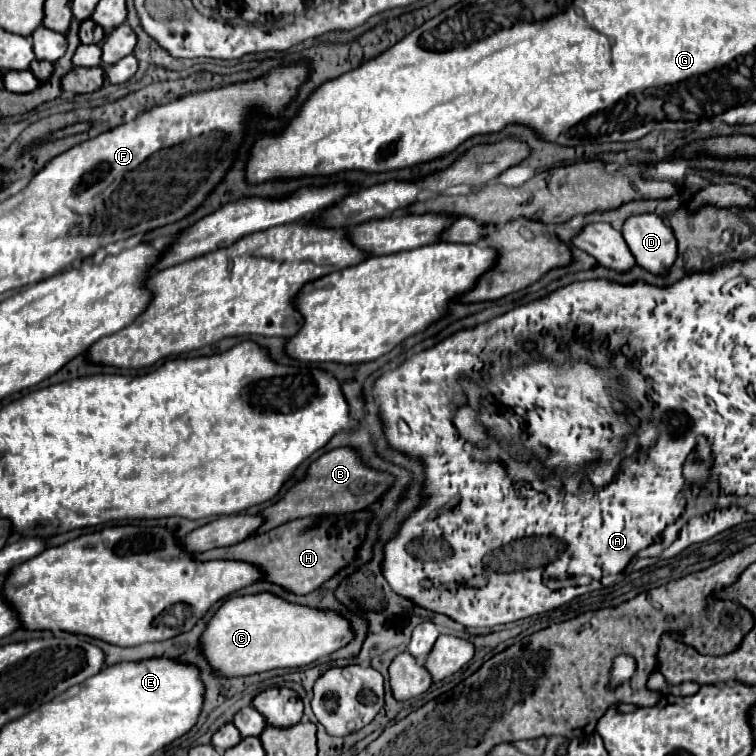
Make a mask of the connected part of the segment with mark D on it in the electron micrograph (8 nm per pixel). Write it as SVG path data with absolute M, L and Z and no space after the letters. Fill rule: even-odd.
M631 214L623 224L623 238L637 264L663 274L677 258L677 242L669 224L655 214Z

